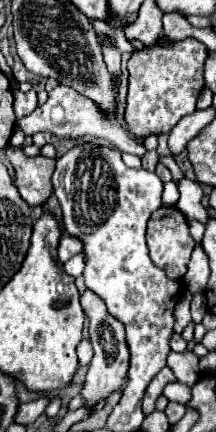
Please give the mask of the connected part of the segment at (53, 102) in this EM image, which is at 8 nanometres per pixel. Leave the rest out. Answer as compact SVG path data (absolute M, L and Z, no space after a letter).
M58 85L48 93L48 101L44 105L38 105L28 117L20 119L20 129L26 135L34 135L34 133L52 133L56 137L80 137L86 133L92 133L96 137L108 139L110 143L114 143L120 151L124 153L132 153L138 157L146 155L146 147L130 137L124 127L118 123L118 119L104 119L104 115L100 115L100 111L96 111L96 105L92 103L92 99L84 99L84 95L72 91L72 87L64 87Z

